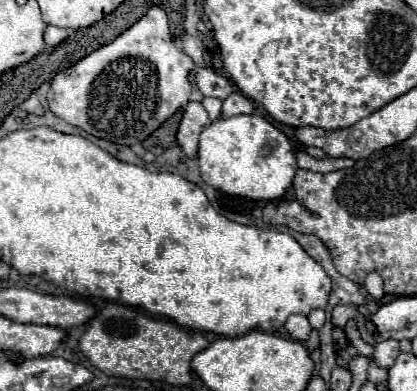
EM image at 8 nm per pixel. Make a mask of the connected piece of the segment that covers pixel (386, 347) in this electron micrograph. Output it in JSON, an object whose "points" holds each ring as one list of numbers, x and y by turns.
{"points":[[383,340,375,346,375,354,373,354,373,362,379,368,391,368,395,364,395,358,399,356,399,342,397,340]]}

